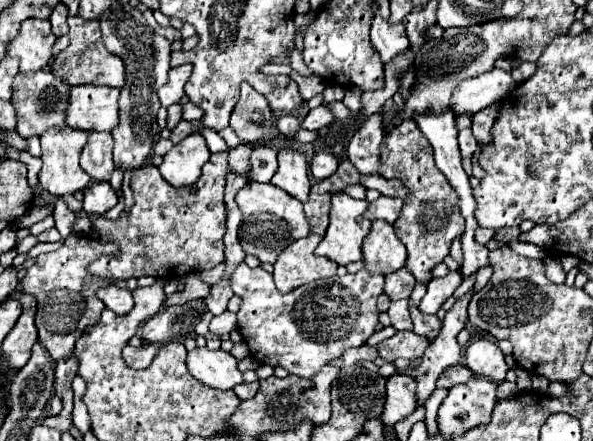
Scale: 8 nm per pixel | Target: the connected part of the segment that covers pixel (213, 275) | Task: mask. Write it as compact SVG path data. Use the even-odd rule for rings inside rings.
M221 262L221 266L215 266L215 268L207 270L207 272L203 272L203 274L201 274L201 280L203 280L203 282L209 282L209 284L217 284L219 278L223 278L223 270L225 270L225 268L227 268L225 262Z

